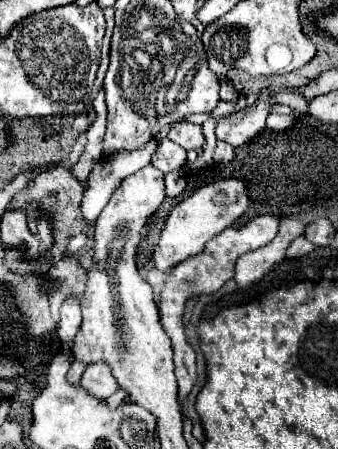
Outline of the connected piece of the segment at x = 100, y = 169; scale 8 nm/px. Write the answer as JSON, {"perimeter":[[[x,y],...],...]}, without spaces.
{"perimeter":[[[151,140],[135,152],[113,154],[109,158],[101,158],[95,164],[95,168],[91,170],[91,174],[87,178],[85,196],[81,202],[83,216],[89,224],[93,224],[97,220],[97,216],[109,202],[111,194],[121,184],[121,178],[127,178],[129,174],[141,170],[141,166],[147,166],[151,162],[155,148],[157,148],[157,140]]]}

